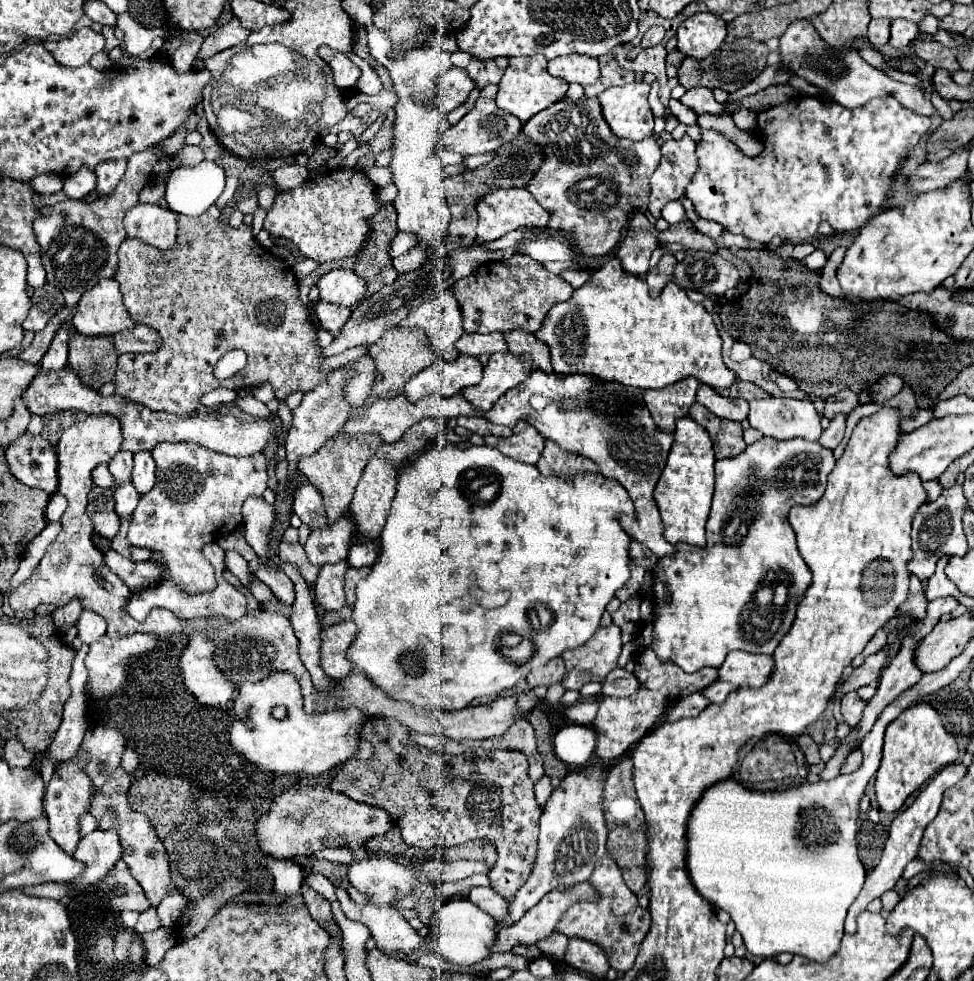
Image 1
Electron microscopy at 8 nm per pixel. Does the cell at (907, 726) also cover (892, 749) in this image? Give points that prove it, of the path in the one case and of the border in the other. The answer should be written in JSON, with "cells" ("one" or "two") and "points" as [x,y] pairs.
{"cells":"one","points":[[901,738]]}

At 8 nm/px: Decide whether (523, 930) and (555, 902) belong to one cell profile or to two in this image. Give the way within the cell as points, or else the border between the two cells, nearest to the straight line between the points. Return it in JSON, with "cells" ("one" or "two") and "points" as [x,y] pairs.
{"cells":"one","points":[[525,933]]}

